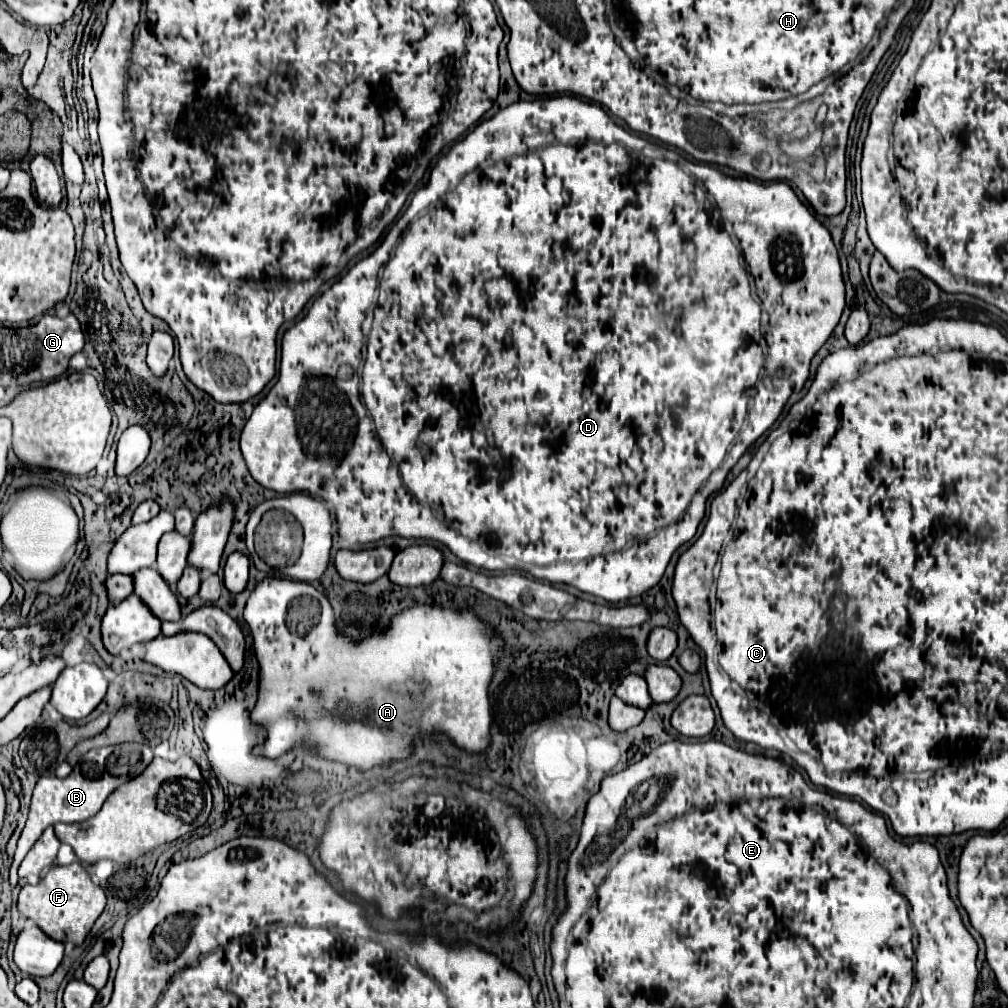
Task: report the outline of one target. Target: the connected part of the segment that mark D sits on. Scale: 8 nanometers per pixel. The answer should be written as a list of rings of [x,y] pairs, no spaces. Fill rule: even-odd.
[[[558,95],[558,97],[546,97],[546,99],[534,99],[534,101],[516,101],[516,103],[512,103],[512,105],[508,105],[508,107],[506,107],[506,109],[500,109],[500,111],[498,111],[498,113],[496,113],[496,115],[494,115],[494,117],[490,117],[490,119],[486,119],[486,121],[482,121],[482,123],[480,123],[480,125],[478,125],[478,127],[476,127],[476,129],[474,129],[474,131],[472,131],[472,133],[468,133],[468,135],[466,135],[466,137],[464,137],[464,139],[462,139],[462,141],[458,141],[458,143],[456,143],[456,145],[452,145],[452,147],[450,147],[450,151],[448,151],[448,153],[446,153],[446,155],[444,155],[444,157],[440,157],[440,161],[438,161],[438,163],[436,163],[436,167],[434,167],[434,169],[432,169],[432,173],[430,173],[430,179],[428,179],[428,183],[426,183],[426,185],[424,185],[424,187],[420,187],[420,189],[418,189],[418,191],[416,191],[416,195],[414,195],[414,197],[412,197],[412,203],[410,203],[410,205],[408,205],[408,209],[406,209],[406,213],[404,213],[404,215],[402,215],[402,217],[400,217],[400,219],[398,219],[398,221],[396,221],[396,223],[394,223],[394,227],[392,227],[392,229],[390,229],[390,231],[388,231],[388,233],[386,233],[386,237],[384,237],[384,239],[382,239],[382,243],[380,243],[380,244],[379,244],[379,245],[378,245],[378,249],[376,249],[376,251],[374,251],[374,253],[372,253],[372,254],[370,254],[370,255],[369,255],[369,256],[368,256],[368,257],[366,257],[366,259],[360,259],[360,261],[358,261],[358,263],[356,263],[356,265],[354,265],[354,267],[352,267],[352,269],[350,269],[350,271],[348,271],[348,273],[346,273],[346,275],[344,275],[344,277],[342,277],[342,279],[340,279],[340,281],[338,281],[338,283],[334,283],[334,285],[332,285],[332,287],[330,287],[330,289],[328,289],[328,291],[324,291],[324,293],[322,293],[322,295],[320,295],[320,297],[318,297],[318,299],[316,299],[316,301],[314,301],[314,303],[312,303],[312,307],[310,307],[310,311],[308,311],[308,313],[306,313],[306,315],[304,315],[304,319],[300,319],[300,321],[298,321],[298,323],[296,323],[296,325],[292,325],[292,327],[290,327],[290,329],[288,329],[288,331],[286,331],[286,333],[284,333],[284,335],[282,335],[282,357],[280,357],[280,375],[278,375],[278,381],[276,381],[276,383],[274,383],[274,387],[272,387],[272,389],[270,389],[270,393],[268,393],[268,395],[266,395],[266,397],[264,397],[264,399],[262,399],[262,401],[260,401],[260,403],[258,403],[258,405],[256,405],[256,409],[254,409],[254,413],[252,413],[252,417],[250,417],[250,419],[248,419],[248,423],[246,423],[246,425],[244,425],[244,429],[242,429],[242,437],[240,437],[240,447],[242,447],[242,455],[244,455],[244,457],[246,457],[246,465],[248,465],[248,469],[250,469],[250,475],[252,475],[252,477],[254,477],[254,479],[256,479],[256,481],[258,481],[258,483],[260,483],[260,485],[262,485],[262,487],[266,487],[266,489],[272,489],[272,491],[276,491],[276,493],[292,493],[292,491],[304,491],[304,493],[308,493],[308,495],[320,495],[320,497],[322,497],[322,499],[324,499],[324,501],[326,501],[326,503],[328,503],[328,505],[332,505],[332,507],[334,507],[334,515],[336,515],[336,521],[338,521],[338,533],[340,533],[340,537],[342,537],[342,539],[344,539],[344,543],[346,543],[346,545],[348,545],[348,547],[350,547],[350,549],[360,549],[360,547],[362,547],[362,545],[368,545],[368,543],[374,543],[374,541],[378,541],[378,539],[382,539],[382,537],[388,537],[388,535],[400,535],[400,537],[412,537],[412,539],[432,539],[432,541],[440,541],[440,543],[442,543],[442,545],[446,545],[446,547],[448,547],[448,549],[450,549],[450,551],[452,551],[452,553],[454,553],[454,555],[456,555],[456,557],[458,557],[458,559],[462,559],[462,561],[464,561],[464,563],[470,563],[470,565],[474,565],[474,567],[480,567],[480,569],[488,569],[488,571],[506,571],[506,569],[520,569],[520,571],[524,571],[524,573],[528,573],[528,575],[532,575],[532,577],[536,577],[536,579],[542,579],[542,581],[548,581],[548,583],[564,583],[564,585],[572,585],[572,587],[576,587],[576,589],[580,589],[580,591],[584,591],[584,593],[590,593],[590,595],[596,595],[596,597],[602,597],[602,599],[606,599],[606,601],[612,601],[612,603],[618,603],[618,601],[626,601],[626,599],[630,599],[630,597],[638,597],[638,595],[642,595],[642,593],[644,593],[644,591],[648,591],[648,589],[652,589],[652,587],[654,587],[654,585],[656,585],[656,583],[658,583],[658,581],[660,581],[660,579],[662,579],[662,575],[664,575],[664,571],[666,571],[666,565],[668,565],[668,561],[670,561],[670,557],[672,557],[672,553],[674,553],[674,551],[676,551],[676,549],[678,549],[678,547],[680,547],[680,545],[684,545],[684,543],[688,543],[688,541],[690,541],[690,539],[692,539],[692,537],[694,537],[694,535],[696,535],[696,529],[698,529],[698,525],[700,525],[700,521],[702,521],[702,517],[704,517],[704,516],[705,516],[705,508],[706,508],[706,502],[707,502],[707,499],[708,499],[708,498],[709,498],[709,497],[710,497],[710,496],[711,496],[711,495],[712,495],[712,494],[713,494],[713,493],[714,493],[714,492],[717,492],[717,491],[716,491],[716,490],[719,490],[719,489],[721,489],[721,488],[722,488],[722,487],[723,487],[723,483],[724,483],[724,482],[725,482],[725,480],[726,480],[726,478],[727,478],[727,475],[728,475],[728,474],[729,474],[729,472],[730,472],[730,470],[731,470],[731,469],[732,469],[732,467],[734,467],[734,465],[736,465],[736,461],[738,461],[738,459],[740,459],[740,457],[742,457],[742,455],[744,455],[744,451],[746,451],[746,449],[748,449],[748,447],[750,447],[750,445],[752,445],[752,443],[754,443],[754,441],[756,441],[756,439],[758,439],[758,438],[759,438],[759,437],[760,437],[760,436],[761,436],[761,435],[762,435],[762,433],[764,433],[764,431],[768,431],[768,429],[770,429],[770,427],[772,427],[772,425],[774,425],[774,423],[776,423],[776,419],[778,419],[778,417],[780,417],[780,413],[782,413],[782,409],[784,409],[784,405],[786,405],[786,403],[787,403],[787,401],[788,401],[788,397],[790,397],[790,395],[792,395],[792,393],[794,393],[794,391],[800,391],[800,389],[802,389],[802,387],[804,387],[804,383],[806,383],[806,379],[808,379],[808,375],[810,375],[810,361],[812,361],[812,357],[814,357],[814,355],[816,355],[816,353],[818,353],[818,349],[820,349],[820,347],[822,347],[822,345],[824,345],[824,343],[826,343],[826,341],[828,341],[828,337],[830,337],[830,335],[832,335],[832,331],[834,331],[834,327],[836,327],[836,325],[838,325],[838,321],[840,321],[840,315],[842,315],[842,311],[844,311],[844,307],[846,307],[846,301],[844,301],[844,281],[842,281],[842,271],[840,271],[840,261],[838,261],[838,251],[836,251],[836,245],[834,245],[834,243],[832,243],[832,237],[830,237],[830,233],[828,233],[828,229],[826,229],[826,227],[824,227],[824,225],[822,225],[822,223],[820,223],[820,221],[818,221],[818,219],[816,219],[816,217],[814,217],[814,215],[812,215],[812,213],[810,213],[810,211],[808,211],[808,207],[806,207],[806,205],[804,205],[804,203],[802,203],[802,201],[800,201],[800,199],[798,199],[798,197],[796,197],[796,193],[794,193],[794,191],[792,191],[792,189],[790,189],[790,185],[786,185],[786,183],[758,183],[758,181],[752,181],[752,179],[746,179],[746,177],[742,177],[742,179],[740,179],[740,177],[726,177],[726,175],[722,175],[722,173],[720,173],[720,171],[716,171],[716,169],[712,169],[712,167],[708,167],[708,165],[702,165],[702,163],[698,163],[698,181],[702,181],[702,187],[698,187],[698,185],[696,185],[696,181],[694,181],[694,177],[690,177],[690,175],[688,175],[688,173],[684,173],[684,171],[682,171],[682,167],[680,167],[680,165],[678,165],[678,163],[674,163],[674,161],[668,161],[668,159],[648,159],[648,157],[638,157],[638,155],[636,155],[636,153],[632,153],[632,149],[636,149],[636,147],[638,147],[638,145],[640,145],[640,139],[636,139],[636,135],[634,135],[634,133],[630,133],[630,131],[626,131],[626,129],[624,129],[624,127],[620,127],[620,125],[616,125],[616,123],[614,123],[614,121],[612,121],[612,119],[610,119],[610,117],[608,117],[608,113],[606,113],[606,111],[604,111],[604,109],[602,109],[602,107],[600,107],[600,105],[596,105],[596,103],[588,103],[588,101],[582,101],[582,99],[578,99],[578,97],[572,97],[572,95]],[[706,193],[710,193],[710,195],[712,195],[712,199],[708,199],[708,209],[706,209]],[[722,221],[726,221],[726,223],[730,223],[730,225],[732,225],[732,233],[734,233],[734,237],[736,237],[736,239],[740,239],[740,241],[742,241],[742,247],[740,247],[740,249],[742,249],[742,255],[744,255],[744,263],[746,263],[746,273],[748,273],[748,277],[754,277],[754,287],[756,287],[756,297],[758,297],[758,301],[760,301],[760,303],[764,303],[764,309],[766,309],[766,313],[768,313],[768,319],[769,319],[769,325],[770,325],[770,329],[768,329],[768,331],[766,331],[766,335],[764,335],[764,337],[766,337],[766,343],[767,343],[767,346],[768,346],[768,349],[767,349],[767,353],[766,353],[766,361],[764,361],[764,355],[762,355],[762,349],[760,349],[760,345],[758,345],[758,341],[760,341],[760,311],[758,311],[758,303],[756,303],[756,301],[754,301],[754,297],[752,297],[752,293],[750,293],[750,285],[748,285],[748,279],[744,279],[744,267],[742,267],[742,265],[740,265],[740,249],[739,249],[739,247],[738,247],[738,246],[737,246],[737,245],[736,245],[736,244],[735,244],[735,243],[734,243],[734,242],[733,242],[733,241],[732,241],[732,239],[731,239],[731,237],[730,237],[730,235],[728,235],[728,233],[726,233],[726,229],[724,229],[724,225],[722,225]],[[376,291],[378,291],[378,305],[376,305],[376,307],[374,307],[374,321],[372,321],[372,329],[370,329],[370,335],[368,335],[368,345],[366,345],[366,347],[368,347],[368,353],[366,353],[366,361],[364,361],[364,367],[362,367],[362,387],[360,387],[360,383],[358,383],[358,375],[356,375],[356,373],[354,373],[354,375],[352,375],[352,377],[348,377],[348,379],[344,379],[344,377],[340,377],[340,375],[338,375],[338,369],[340,369],[340,367],[342,367],[342,365],[350,365],[350,367],[352,367],[352,369],[354,369],[354,371],[356,371],[356,367],[358,367],[358,365],[360,365],[360,361],[362,361],[362,343],[364,343],[364,331],[362,331],[362,323],[364,323],[364,319],[366,319],[366,313],[368,313],[368,309],[370,309],[370,307],[372,307],[372,305],[374,305],[374,297],[376,297]],[[360,405],[362,405],[362,407],[366,407],[366,411],[368,411],[368,413],[370,413],[370,417],[368,417],[368,415],[362,415],[362,413],[358,413],[358,407],[360,407]]]

